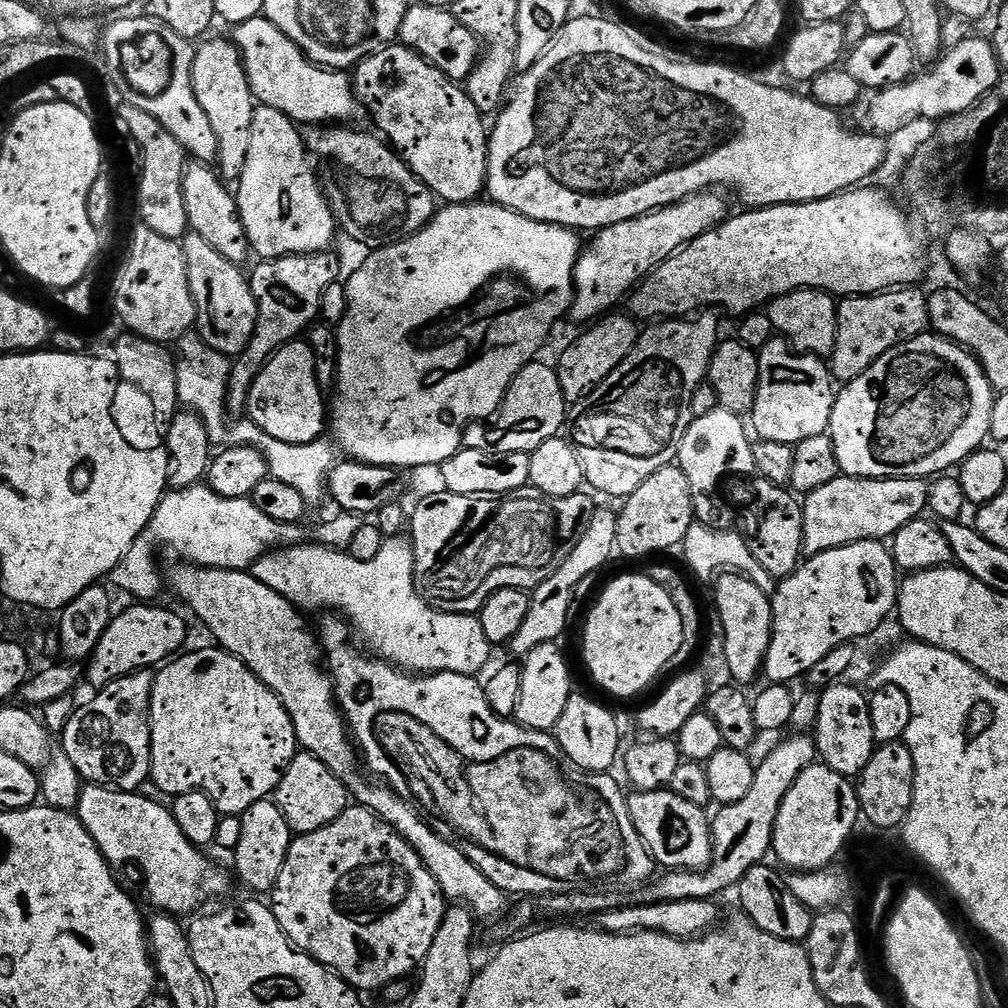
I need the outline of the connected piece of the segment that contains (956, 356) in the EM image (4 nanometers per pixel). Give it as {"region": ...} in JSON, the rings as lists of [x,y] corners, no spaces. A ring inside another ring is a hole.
{"region":[[[925,334],[898,343],[890,350],[886,350],[886,354],[882,354],[882,358],[878,358],[878,362],[874,362],[874,366],[870,366],[870,370],[866,370],[858,378],[847,381],[836,393],[836,401],[832,407],[832,417],[828,423],[828,432],[834,442],[834,454],[838,456],[838,466],[841,473],[845,476],[861,476],[862,478],[874,478],[875,480],[901,480],[902,478],[918,480],[921,478],[935,478],[947,473],[949,470],[963,464],[964,459],[983,445],[980,444],[983,440],[987,441],[989,439],[990,410],[992,409],[993,399],[992,384],[989,383],[975,356],[971,356],[965,348],[959,348],[957,344],[947,340],[945,336]]]}

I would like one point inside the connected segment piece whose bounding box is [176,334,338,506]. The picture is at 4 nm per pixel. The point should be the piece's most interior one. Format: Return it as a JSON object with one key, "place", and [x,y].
{"place":[202,373]}

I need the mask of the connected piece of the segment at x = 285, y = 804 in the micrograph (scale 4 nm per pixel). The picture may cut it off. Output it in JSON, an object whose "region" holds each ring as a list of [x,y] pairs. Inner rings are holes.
{"region":[[[297,751],[296,757],[282,774],[274,793],[278,810],[282,810],[282,818],[290,826],[294,834],[305,836],[314,830],[322,830],[322,826],[330,826],[350,807],[348,788],[318,758],[308,752]]]}

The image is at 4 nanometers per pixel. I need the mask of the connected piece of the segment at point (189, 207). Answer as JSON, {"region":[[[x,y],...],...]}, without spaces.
{"region":[[[192,162],[184,169],[182,178],[182,202],[186,202],[186,218],[191,231],[198,233],[222,258],[238,265],[250,256],[246,226],[240,221],[233,189],[222,179],[219,171],[208,162]]]}

